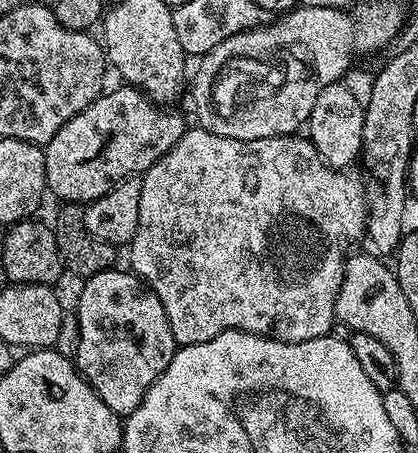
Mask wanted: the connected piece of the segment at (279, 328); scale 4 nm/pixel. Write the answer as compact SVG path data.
M199 127L185 128L182 139L178 139L178 143L174 143L174 147L170 147L170 151L166 151L166 155L162 155L162 159L158 159L158 163L151 165L140 177L142 203L138 203L138 231L130 242L131 272L158 295L177 346L206 343L227 329L241 329L259 337L272 337L275 341L290 343L329 336L333 332L332 325L337 324L336 300L344 278L344 262L350 253L348 245L354 244L359 237L363 238L368 227L365 182L350 174L343 169L331 169L304 135L239 141L214 135Z

